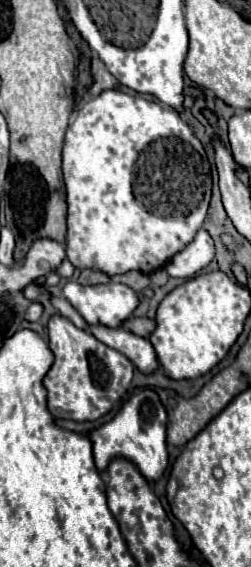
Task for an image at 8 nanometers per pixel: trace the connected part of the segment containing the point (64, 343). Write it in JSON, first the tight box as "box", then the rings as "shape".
{"box":[43,316,133,422],"shape":[[[53,316],[49,320],[49,348],[55,354],[55,364],[49,370],[49,374],[45,376],[43,384],[47,388],[47,404],[49,410],[55,418],[71,418],[75,422],[83,422],[83,420],[99,420],[101,416],[109,414],[127,394],[127,388],[133,380],[133,364],[129,358],[125,358],[123,354],[119,354],[117,350],[105,346],[103,342],[99,342],[93,334],[77,328],[75,324],[71,324],[67,318],[63,316]]]}

